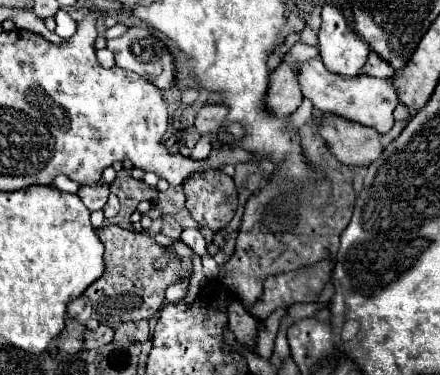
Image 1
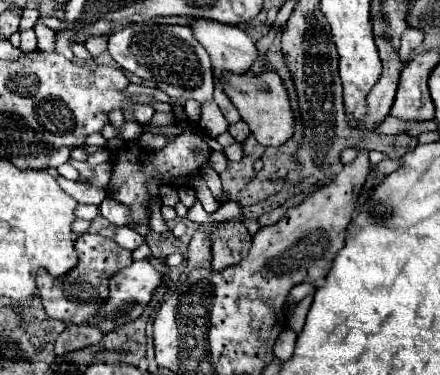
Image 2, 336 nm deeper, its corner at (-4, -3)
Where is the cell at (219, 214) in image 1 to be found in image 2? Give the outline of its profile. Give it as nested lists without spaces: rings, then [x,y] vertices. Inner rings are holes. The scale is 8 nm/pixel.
[[[223,221],[213,223],[211,231],[211,267],[221,271],[223,267],[231,267],[239,263],[251,247],[251,235],[241,221]]]

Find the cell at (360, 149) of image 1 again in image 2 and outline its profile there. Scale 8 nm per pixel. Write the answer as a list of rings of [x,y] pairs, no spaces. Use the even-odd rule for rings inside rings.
[[[251,71],[243,75],[225,75],[223,77],[223,89],[233,101],[233,105],[239,109],[245,123],[249,123],[255,139],[261,145],[279,147],[285,141],[289,141],[295,133],[295,115],[289,105],[289,95],[285,89],[285,83],[277,73],[265,71],[261,75],[253,75]]]

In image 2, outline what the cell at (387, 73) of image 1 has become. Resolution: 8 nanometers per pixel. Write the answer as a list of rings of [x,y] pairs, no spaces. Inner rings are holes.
[[[413,27],[405,29],[405,33],[401,35],[401,47],[399,47],[399,57],[401,57],[401,61],[407,61],[409,55],[413,53],[413,49],[421,45],[421,41],[423,41],[423,31],[413,29]]]

